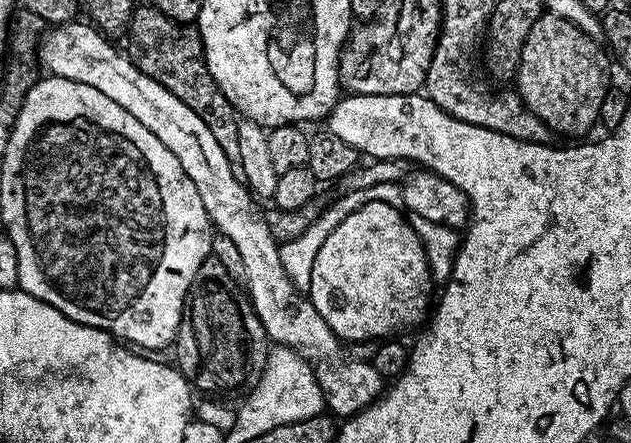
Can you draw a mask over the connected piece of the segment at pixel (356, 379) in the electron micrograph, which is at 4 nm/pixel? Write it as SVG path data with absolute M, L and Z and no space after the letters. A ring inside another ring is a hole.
M80 19L67 21L64 25L50 28L40 38L40 64L42 66L45 64L49 68L46 70L54 77L71 79L75 83L87 83L87 87L95 87L95 91L103 91L103 95L107 95L107 99L119 103L119 107L123 107L123 111L131 111L131 115L135 115L135 119L139 119L139 123L143 123L143 127L147 127L147 131L151 131L151 135L155 135L155 139L159 139L159 143L163 143L163 147L167 147L167 151L171 151L171 155L175 155L175 159L179 159L183 171L187 171L191 183L195 183L195 191L199 191L199 199L203 199L203 207L207 207L207 215L213 222L216 232L230 237L235 242L236 249L239 250L239 256L242 257L245 268L244 288L247 290L247 296L253 305L255 315L259 315L259 323L263 323L270 342L276 343L278 346L292 348L310 364L319 383L324 406L328 412L336 418L348 419L373 404L384 392L385 379L379 375L379 371L375 370L372 362L359 361L352 357L343 359L341 338L335 335L335 331L331 331L331 327L327 327L327 319L323 319L323 315L319 315L319 311L315 311L308 296L298 292L298 289L292 285L291 279L287 277L280 262L279 242L273 238L267 227L265 213L262 210L257 210L258 202L249 192L249 187L244 180L237 177L235 171L231 171L231 163L227 163L227 155L223 155L223 147L219 147L219 139L215 139L215 135L211 135L211 127L207 127L207 123L203 123L203 119L199 119L199 115L196 114L194 106L190 102L171 95L171 91L167 91L167 87L163 87L163 83L143 75L139 71L139 67L135 67L135 63L129 56L122 50L120 53L113 46L116 44L110 38L99 32L92 24L82 21Z

